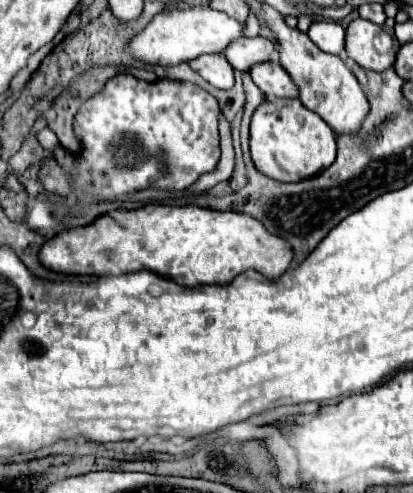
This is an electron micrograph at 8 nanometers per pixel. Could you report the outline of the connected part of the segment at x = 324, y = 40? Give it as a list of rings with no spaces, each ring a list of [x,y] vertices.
[[[317,19],[311,23],[307,35],[325,53],[339,55],[345,49],[345,29],[337,21]]]

